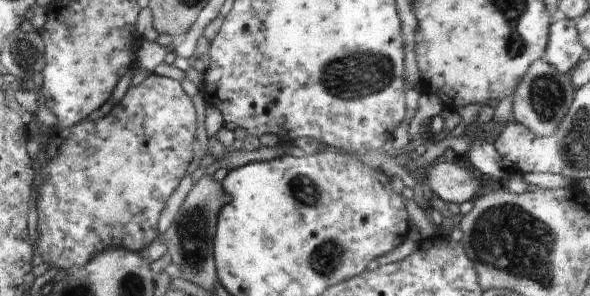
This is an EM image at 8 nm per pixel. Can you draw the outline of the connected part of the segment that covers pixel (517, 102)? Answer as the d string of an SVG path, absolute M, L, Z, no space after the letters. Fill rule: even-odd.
M540 60L532 63L518 83L512 96L512 115L516 122L524 124L536 135L552 136L566 117L574 97L574 87L568 74L561 73L552 64Z

